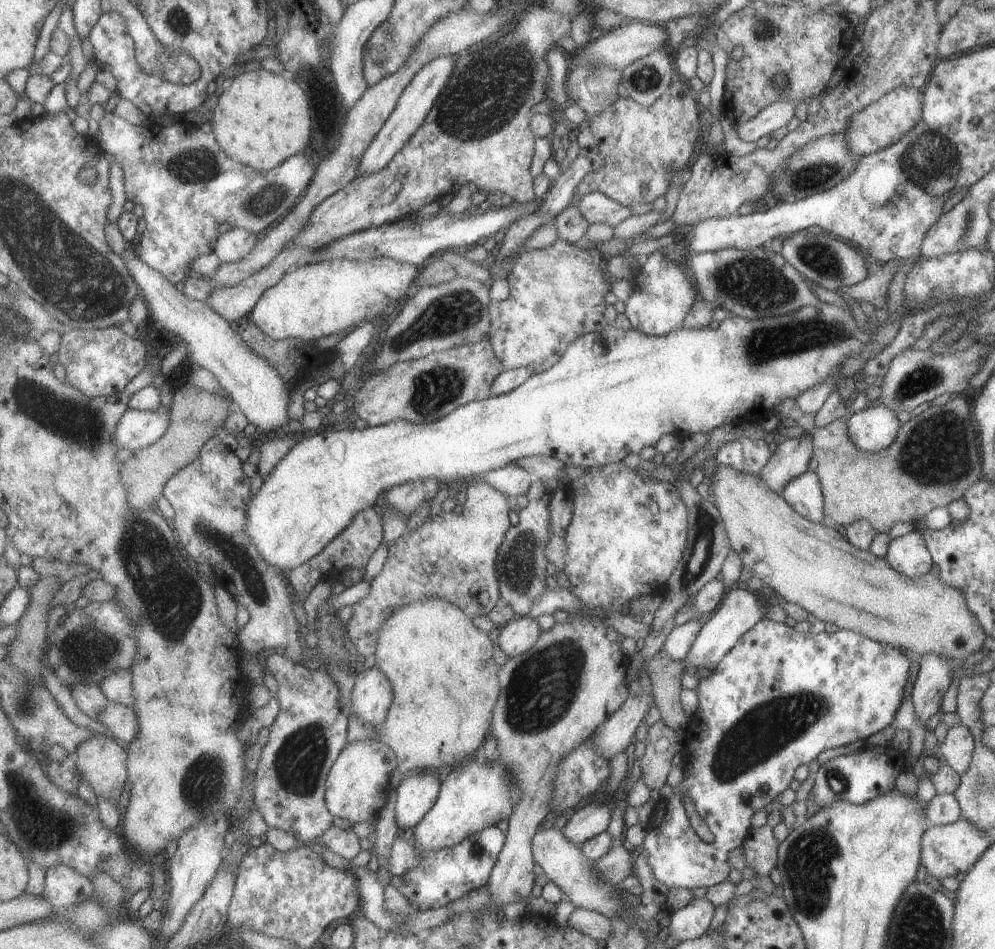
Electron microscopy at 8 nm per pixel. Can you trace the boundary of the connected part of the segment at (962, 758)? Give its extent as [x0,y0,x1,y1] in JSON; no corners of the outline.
[938,724,975,775]

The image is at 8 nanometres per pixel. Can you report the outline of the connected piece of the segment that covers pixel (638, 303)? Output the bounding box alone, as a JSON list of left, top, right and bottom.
[625,248,699,335]

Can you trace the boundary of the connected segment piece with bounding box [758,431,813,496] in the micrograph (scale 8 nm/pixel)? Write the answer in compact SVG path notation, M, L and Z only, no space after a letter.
M805 431L801 438L777 439L777 445L758 476L771 491L781 496L787 482L808 472L813 456L813 438Z

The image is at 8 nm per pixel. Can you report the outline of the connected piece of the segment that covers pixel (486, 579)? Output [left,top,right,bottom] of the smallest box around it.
[348,479,514,659]

